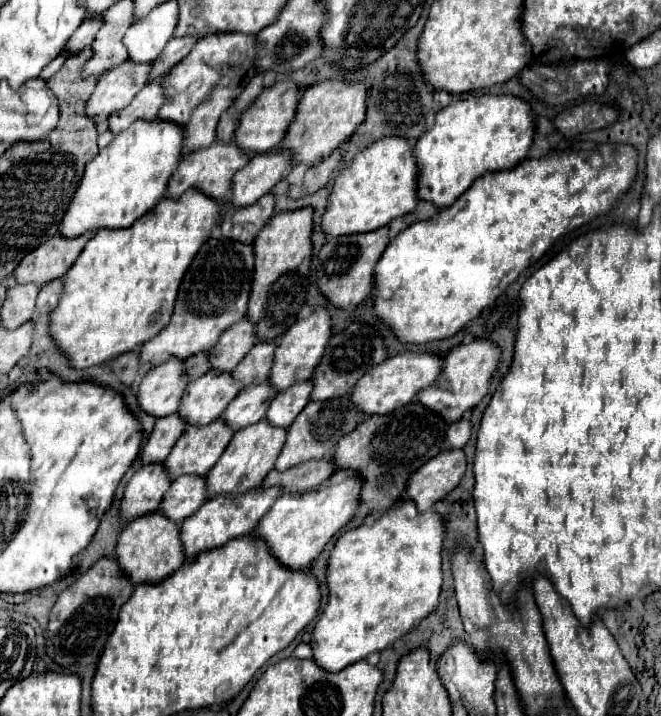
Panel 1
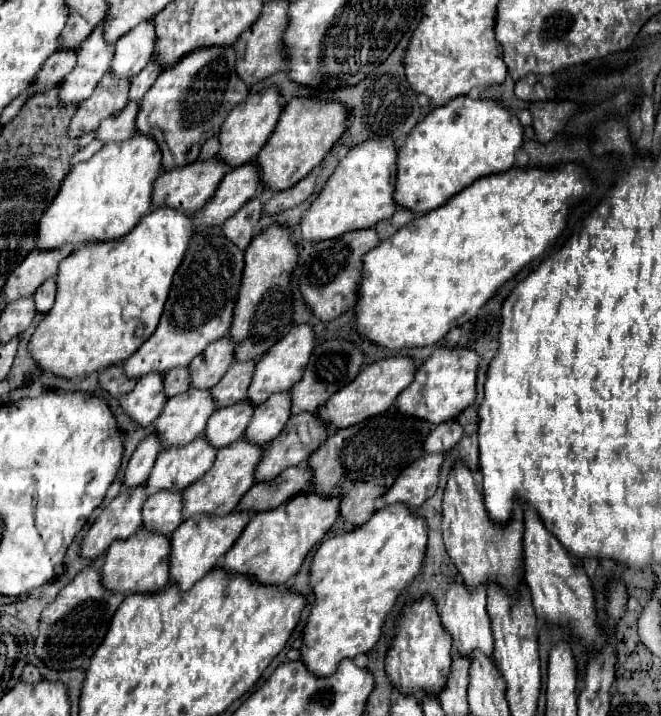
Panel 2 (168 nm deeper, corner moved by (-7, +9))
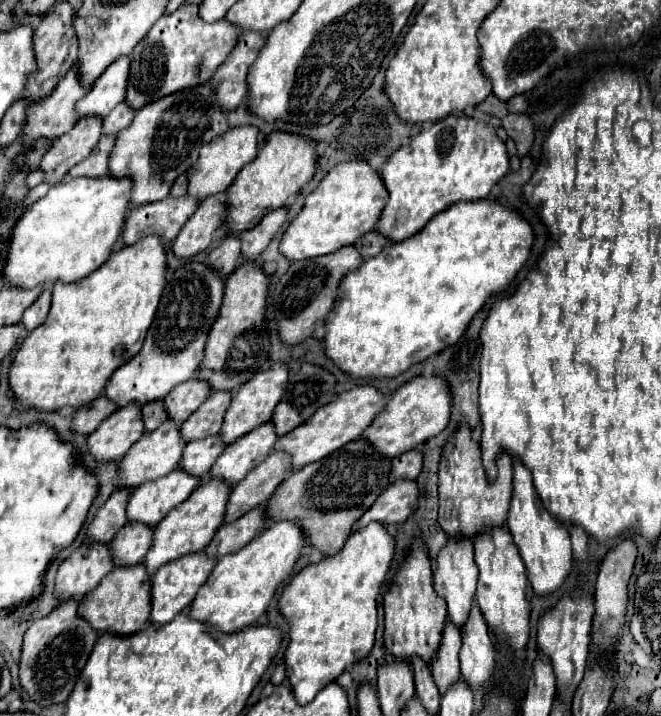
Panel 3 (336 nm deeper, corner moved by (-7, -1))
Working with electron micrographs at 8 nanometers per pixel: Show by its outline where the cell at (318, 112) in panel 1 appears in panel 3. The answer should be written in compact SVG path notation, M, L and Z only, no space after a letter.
M271 132L265 140L265 144L261 146L259 154L257 154L257 160L253 160L251 164L247 164L245 168L241 168L241 172L237 174L237 180L233 180L233 184L229 186L229 192L227 192L227 204L229 204L229 216L227 216L227 226L229 226L229 232L231 234L239 234L243 230L249 230L253 228L267 212L273 212L277 208L283 208L285 202L293 196L293 194L299 194L301 188L313 178L317 170L317 142L311 140L311 138L305 138L305 136L297 136L297 134L291 134L291 132Z

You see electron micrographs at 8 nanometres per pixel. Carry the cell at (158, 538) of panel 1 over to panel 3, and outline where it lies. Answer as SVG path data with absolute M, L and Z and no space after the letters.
M143 564L113 568L97 584L97 588L93 588L93 592L89 592L81 598L79 612L93 624L93 628L97 628L97 632L111 630L119 636L139 632L147 626L149 616L151 616L151 588L153 588L151 580L153 578L149 576L149 572Z

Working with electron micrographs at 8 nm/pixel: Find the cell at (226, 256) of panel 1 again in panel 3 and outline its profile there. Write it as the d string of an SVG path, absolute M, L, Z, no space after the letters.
M181 260L177 270L171 270L167 286L163 290L155 320L147 332L141 356L129 360L125 368L117 368L105 394L117 406L129 404L129 400L141 400L141 404L165 398L177 384L197 376L199 364L205 356L205 344L213 322L219 316L225 292L225 278L219 270L197 260Z

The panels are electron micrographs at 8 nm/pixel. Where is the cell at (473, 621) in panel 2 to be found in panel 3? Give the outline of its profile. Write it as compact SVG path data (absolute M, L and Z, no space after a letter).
M449 544L441 550L437 558L437 574L435 574L435 592L447 602L449 608L449 620L463 628L463 624L469 620L473 602L475 602L475 590L479 580L479 568L473 560L473 546L471 544Z

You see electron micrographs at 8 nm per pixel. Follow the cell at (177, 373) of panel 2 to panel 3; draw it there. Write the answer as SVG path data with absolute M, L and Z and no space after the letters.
M163 400L149 402L149 404L145 404L143 408L145 408L145 432L157 428L161 422L167 420L167 410L165 410Z

